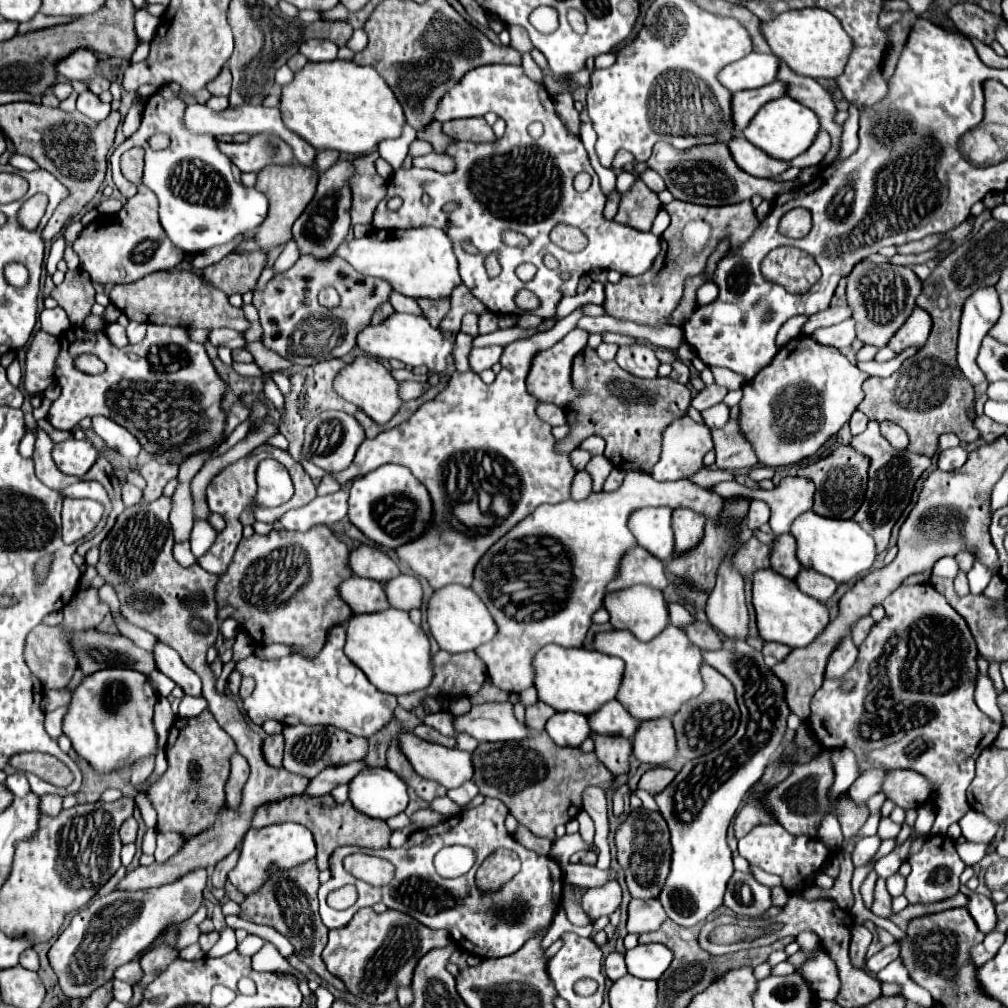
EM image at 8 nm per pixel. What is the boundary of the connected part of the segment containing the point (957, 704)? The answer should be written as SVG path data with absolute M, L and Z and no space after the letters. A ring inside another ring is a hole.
M929 583L901 585L883 601L883 607L889 621L873 625L867 641L859 649L855 667L845 675L845 679L855 681L855 687L843 691L839 681L825 679L811 701L811 719L807 725L823 747L851 749L859 757L861 771L869 767L913 769L933 781L937 789L931 797L937 803L937 819L931 835L945 835L949 825L957 823L971 809L967 803L967 787L975 775L975 759L995 741L1001 725L993 723L975 703L979 653L975 649L975 639L967 629L967 621L959 617L947 599ZM813 713L825 717L823 725L813 725Z

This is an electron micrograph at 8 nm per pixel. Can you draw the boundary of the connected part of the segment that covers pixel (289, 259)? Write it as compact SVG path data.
M289 241L289 243L285 245L283 253L279 255L279 259L277 259L277 261L275 261L275 265L273 265L275 277L277 277L279 273L283 273L283 271L291 269L291 265L295 265L295 261L297 261L297 259L299 259L299 251L297 251L297 245L295 245L295 241Z

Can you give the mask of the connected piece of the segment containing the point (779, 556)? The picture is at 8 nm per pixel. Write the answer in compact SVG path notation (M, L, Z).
M781 535L773 543L773 553L771 553L771 569L781 573L783 577L795 579L801 571L799 559L797 559L797 545L791 535Z

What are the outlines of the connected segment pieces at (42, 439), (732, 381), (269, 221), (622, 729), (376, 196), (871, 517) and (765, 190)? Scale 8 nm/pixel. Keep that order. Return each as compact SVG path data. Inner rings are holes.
M41 429L37 433L37 441L35 441L35 473L43 485L47 485L49 489L55 489L55 491L61 491L67 485L77 481L75 477L69 477L57 469L57 465L51 457L51 439Z
M711 367L715 383L723 385L727 389L741 389L745 385L745 379L739 377L737 373L723 367Z
M297 161L291 165L269 165L259 171L255 189L263 191L271 205L267 219L263 221L263 225L259 225L259 229L255 233L255 241L263 251L269 251L271 247L277 247L277 245L285 245L291 239L291 225L313 199L315 187L317 187L317 177L319 175L317 175L315 167L299 165Z
M617 699L609 701L599 711L591 713L587 719L589 719L591 731L599 735L633 737L635 731L639 729L639 719L631 717L631 713L627 713L627 709Z
M377 151L351 159L353 177L349 179L353 203L351 203L351 225L363 223L369 225L373 219L373 211L377 203L387 195L387 181L375 171Z
M869 421L867 429L861 435L855 435L851 441L851 447L855 447L857 451L861 451L863 455L869 457L871 465L869 465L869 481L867 481L867 491L865 491L865 501L859 507L859 511L855 513L855 521L875 537L877 543L877 553L883 553L889 545L889 537L891 537L891 529L895 527L895 523L899 521L901 513L905 511L905 507L911 503L911 495L913 495L913 487L917 483L917 479L921 477L921 473L925 469L931 467L931 457L923 457L919 453L911 453L911 451L897 451L889 445L889 441L879 433L879 423L877 421Z
M659 141L653 147L653 155L647 161L649 169L655 169L667 183L667 189L673 193L675 199L697 203L697 205L731 205L751 199L753 195L761 195L767 201L773 201L775 197L783 193L795 191L797 185L805 185L799 181L773 181L773 179L759 179L751 177L749 173L741 171L739 165L735 165L731 151L727 145L697 145L687 151L675 149L673 145Z

